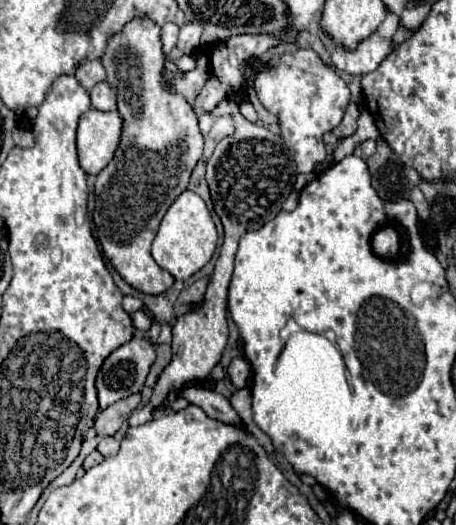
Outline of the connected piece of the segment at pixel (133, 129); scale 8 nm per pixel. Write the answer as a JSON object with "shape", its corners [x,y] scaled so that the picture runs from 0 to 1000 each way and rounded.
{"shape":[[[327,32],[287,36],[261,63],[243,67],[221,120],[235,135],[235,158],[257,185],[261,219],[270,227],[270,250],[252,299],[213,333],[208,345],[204,425],[213,432],[213,455],[226,470],[230,490],[243,497],[243,505],[270,528],[270,535],[279,535],[292,550],[309,558],[353,562],[379,543],[379,528],[336,497],[331,463],[362,402],[414,352],[414,333],[445,291],[445,257],[436,250],[423,204],[406,196],[401,181],[388,181],[388,173],[379,173],[375,154],[357,143],[362,105],[353,82],[353,51],[336,44]]]}

